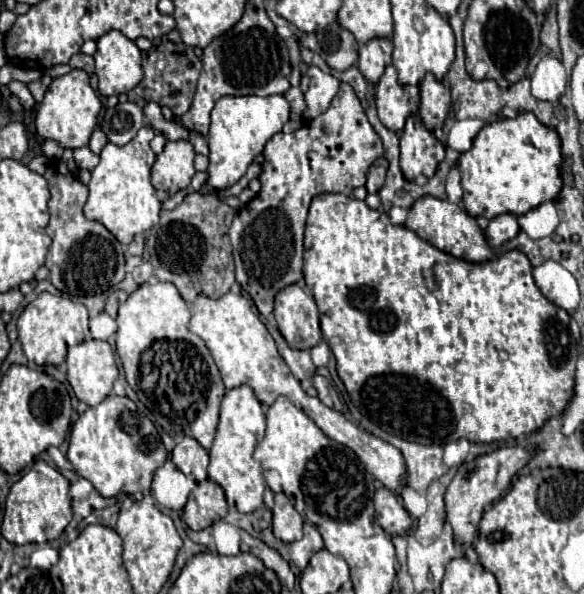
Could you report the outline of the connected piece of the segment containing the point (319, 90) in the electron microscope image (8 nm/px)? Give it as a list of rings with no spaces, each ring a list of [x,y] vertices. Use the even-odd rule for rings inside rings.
[[[309,66],[308,76],[311,79],[307,90],[307,110],[305,110],[305,118],[311,120],[315,116],[319,116],[321,112],[327,110],[327,106],[331,104],[333,96],[339,90],[339,80],[333,78],[331,74],[325,74],[317,66]]]

